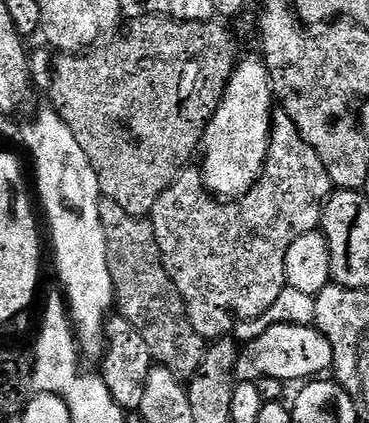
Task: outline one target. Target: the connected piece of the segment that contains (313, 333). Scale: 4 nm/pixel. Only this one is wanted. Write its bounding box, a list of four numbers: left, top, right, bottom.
[237,322,333,383]

